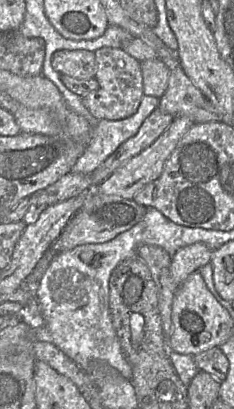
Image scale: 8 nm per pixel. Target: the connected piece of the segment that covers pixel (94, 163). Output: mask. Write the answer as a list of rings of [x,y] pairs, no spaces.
[[[145,95],[135,114],[120,120],[100,119],[93,129],[90,144],[72,171],[90,175],[126,140],[136,135],[145,119],[159,106],[157,97]]]

